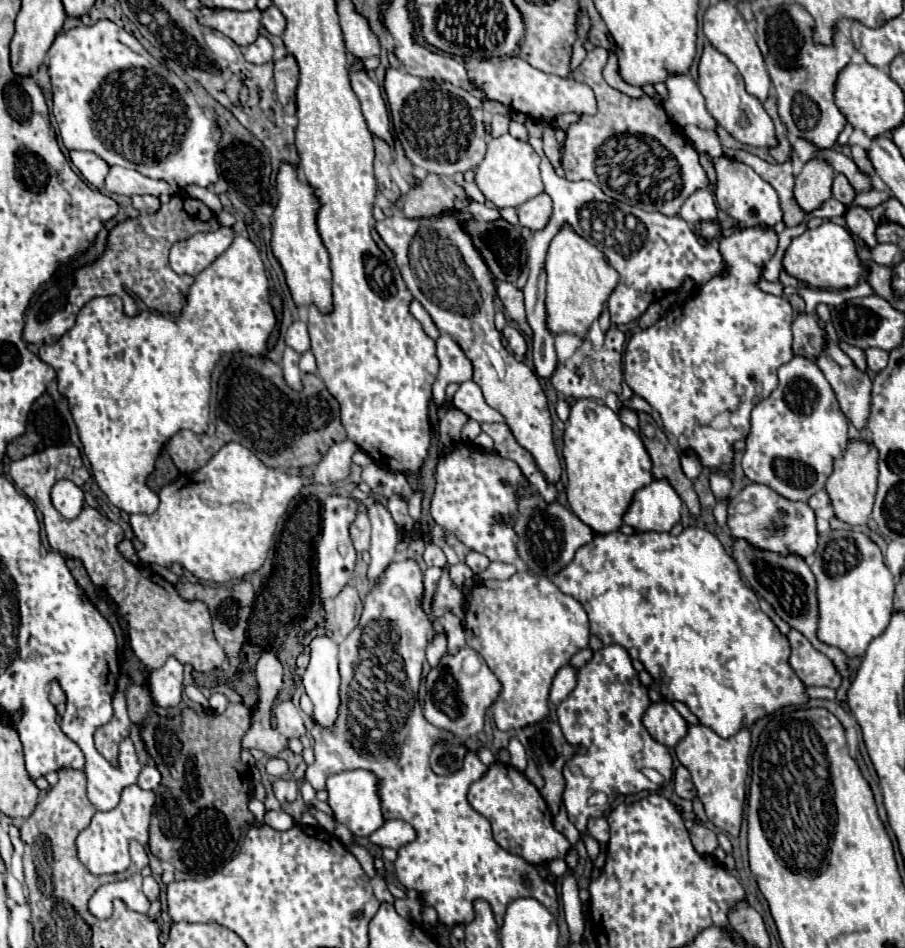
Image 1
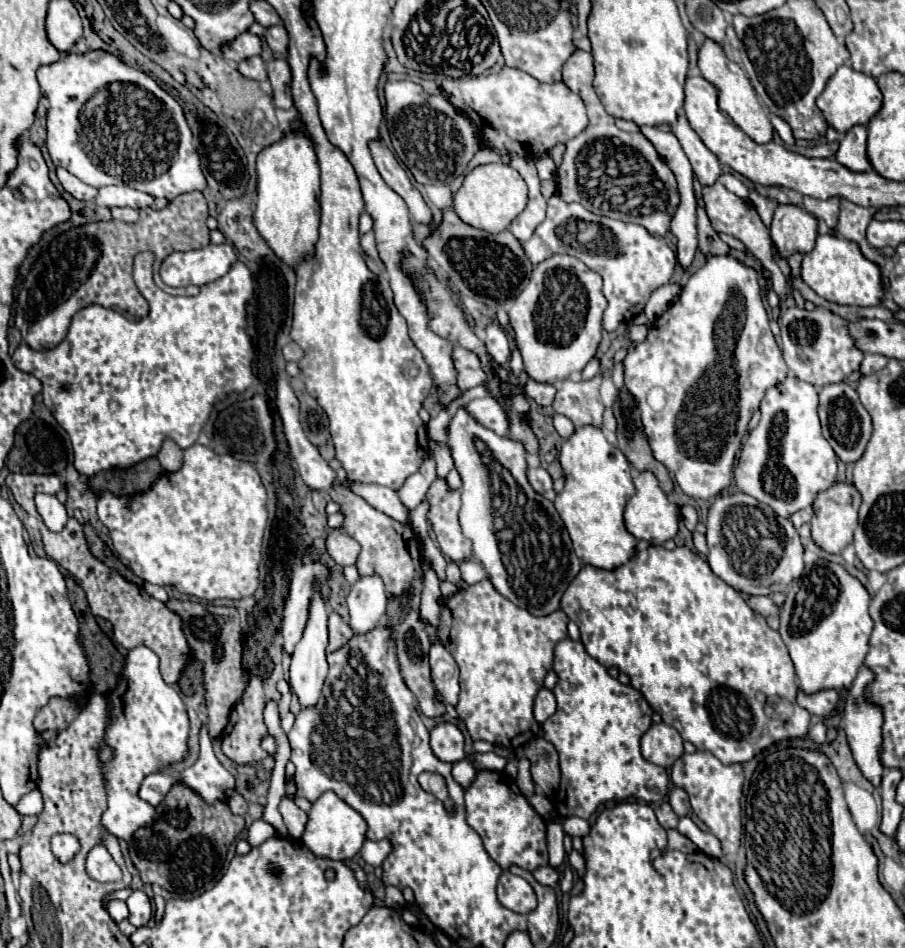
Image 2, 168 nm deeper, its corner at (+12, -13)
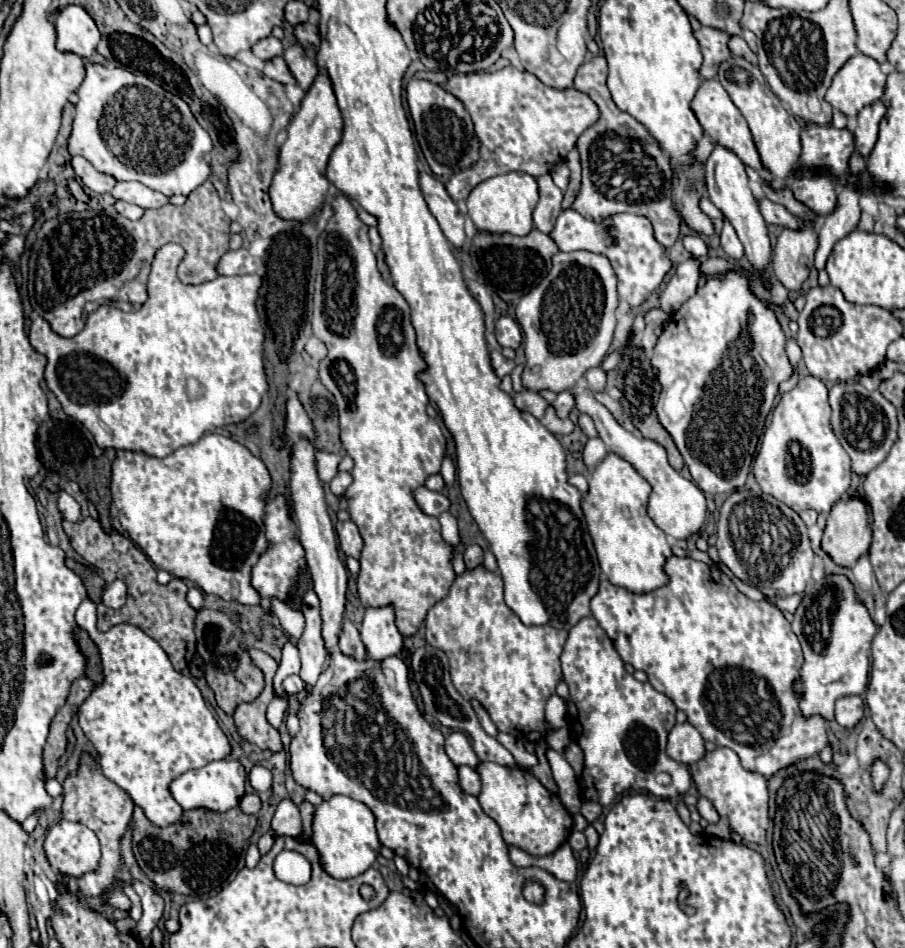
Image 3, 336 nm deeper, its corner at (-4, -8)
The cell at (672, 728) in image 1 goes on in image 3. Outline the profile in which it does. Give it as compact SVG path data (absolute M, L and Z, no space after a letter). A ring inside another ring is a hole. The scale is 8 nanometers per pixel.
M676 724L668 736L668 756L682 762L694 764L706 754L704 738L692 724Z

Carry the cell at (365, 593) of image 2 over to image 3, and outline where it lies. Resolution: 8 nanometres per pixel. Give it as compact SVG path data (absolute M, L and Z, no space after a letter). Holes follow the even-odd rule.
M392 606L368 608L360 624L360 636L366 646L368 658L382 662L402 652L402 636L394 624Z

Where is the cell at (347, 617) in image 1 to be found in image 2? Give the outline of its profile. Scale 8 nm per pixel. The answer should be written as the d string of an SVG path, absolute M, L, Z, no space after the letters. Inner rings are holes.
M330 611L330 615L328 615L328 631L330 631L328 653L346 645L350 641L350 637L354 635L354 629L336 611Z

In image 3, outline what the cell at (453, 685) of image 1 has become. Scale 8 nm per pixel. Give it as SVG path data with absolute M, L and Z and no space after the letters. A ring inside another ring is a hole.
M452 732L446 738L446 754L456 766L476 766L476 754L462 732Z

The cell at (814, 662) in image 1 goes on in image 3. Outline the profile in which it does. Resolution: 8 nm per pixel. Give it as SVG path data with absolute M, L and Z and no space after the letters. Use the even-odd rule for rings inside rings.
M846 696L836 702L836 722L844 728L854 728L864 716L864 700L860 696Z

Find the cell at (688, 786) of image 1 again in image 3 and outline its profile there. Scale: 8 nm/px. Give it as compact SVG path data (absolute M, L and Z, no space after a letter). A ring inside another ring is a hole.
M702 796L698 798L698 812L700 812L700 816L706 818L710 824L716 824L716 822L720 820L720 816L718 816L716 808L712 806L712 802L706 800L706 798L702 798Z

